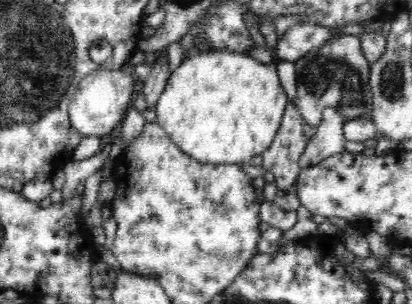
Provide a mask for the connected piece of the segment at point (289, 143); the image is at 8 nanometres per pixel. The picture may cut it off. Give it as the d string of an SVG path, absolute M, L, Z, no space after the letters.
M289 100L274 141L260 154L261 166L267 171L274 173L276 185L280 190L292 188L298 174L301 172L299 161L309 142L308 138L304 136L304 125L305 121L299 108L294 105L292 100Z

